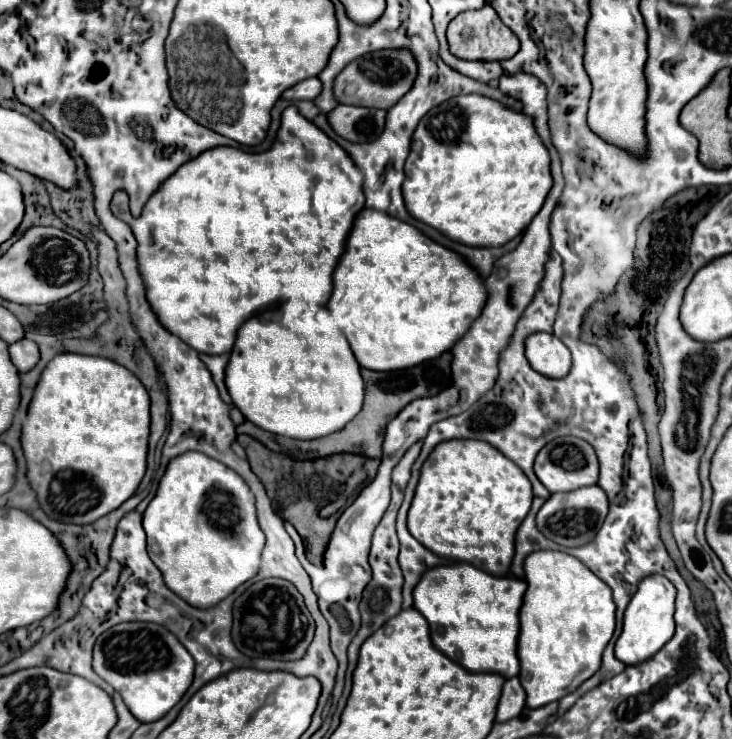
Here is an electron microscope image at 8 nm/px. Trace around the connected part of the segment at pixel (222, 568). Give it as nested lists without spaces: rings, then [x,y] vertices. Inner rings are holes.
[[[198,451],[174,457],[160,479],[154,499],[142,513],[144,531],[148,535],[148,555],[162,571],[166,585],[194,607],[214,607],[232,595],[242,583],[258,575],[262,567],[262,549],[266,537],[256,521],[254,495],[238,473]]]

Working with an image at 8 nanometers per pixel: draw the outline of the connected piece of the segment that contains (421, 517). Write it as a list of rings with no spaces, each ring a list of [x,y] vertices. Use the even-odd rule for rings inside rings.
[[[450,439],[438,443],[420,469],[420,481],[408,509],[408,531],[432,553],[466,561],[490,575],[508,573],[514,557],[514,537],[532,505],[532,485],[528,477],[498,449],[478,439]]]

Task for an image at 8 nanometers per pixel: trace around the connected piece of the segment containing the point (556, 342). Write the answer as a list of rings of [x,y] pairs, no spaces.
[[[534,333],[526,339],[528,363],[550,379],[562,379],[572,369],[568,347],[552,333]]]

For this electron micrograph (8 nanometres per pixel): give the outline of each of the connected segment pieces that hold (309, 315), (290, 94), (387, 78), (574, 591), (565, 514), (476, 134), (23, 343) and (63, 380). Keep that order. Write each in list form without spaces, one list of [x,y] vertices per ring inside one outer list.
[[[284,303],[280,317],[272,321],[250,317],[238,329],[238,339],[226,367],[226,387],[234,405],[248,421],[274,435],[294,439],[318,439],[340,431],[358,415],[364,403],[364,381],[348,339],[334,323],[328,307],[310,307],[304,303]]]
[[[312,77],[312,79],[300,81],[298,85],[284,91],[282,99],[288,99],[288,101],[302,101],[302,99],[312,101],[312,99],[316,99],[320,95],[320,91],[322,91],[322,83],[316,77]]]
[[[380,49],[352,61],[336,77],[334,95],[340,103],[346,103],[346,105],[390,109],[394,103],[402,99],[402,95],[410,91],[416,75],[418,75],[418,65],[414,61],[414,55],[410,55],[408,49]]]
[[[534,551],[524,561],[526,571],[526,595],[520,609],[520,681],[526,689],[526,707],[542,707],[552,701],[560,701],[564,695],[572,693],[578,685],[590,679],[602,663],[602,653],[612,639],[616,627],[616,603],[612,599],[612,589],[596,577],[582,561],[562,551]]]
[[[590,485],[568,493],[554,493],[538,511],[536,525],[548,539],[562,547],[582,547],[596,537],[606,515],[608,515],[606,493],[598,485]]]
[[[480,93],[446,99],[424,115],[424,121],[420,121],[414,131],[404,171],[404,201],[408,211],[446,237],[470,247],[502,247],[520,235],[542,209],[544,197],[554,185],[550,153],[534,129],[532,117]]]
[[[20,339],[18,343],[10,345],[10,357],[12,357],[12,363],[18,365],[20,373],[28,373],[40,361],[40,349],[34,341]]]
[[[60,353],[56,355],[44,369],[36,389],[34,389],[34,399],[30,403],[30,409],[28,409],[28,415],[24,417],[24,423],[22,423],[22,449],[24,449],[24,455],[26,455],[26,461],[28,461],[28,481],[30,485],[34,487],[34,491],[38,493],[38,499],[40,499],[40,507],[44,509],[44,513],[52,519],[58,519],[58,521],[64,521],[64,523],[78,523],[78,525],[84,525],[84,523],[94,523],[96,519],[104,517],[106,513],[118,509],[126,499],[130,499],[144,473],[146,473],[146,457],[148,457],[148,435],[150,435],[150,397],[148,397],[148,391],[146,387],[140,383],[140,379],[128,371],[126,367],[114,363],[112,359],[106,359],[106,357],[96,357],[96,355],[78,355],[78,353]]]

